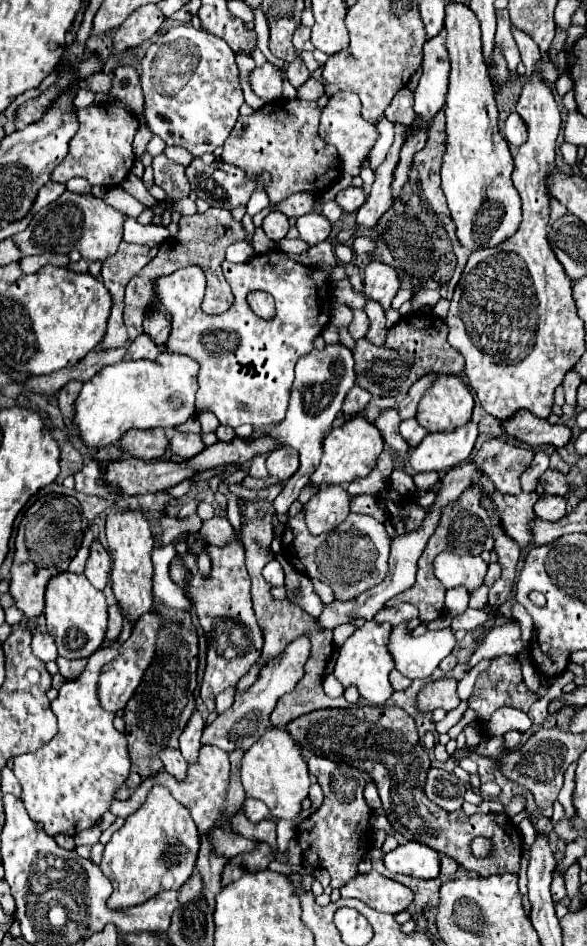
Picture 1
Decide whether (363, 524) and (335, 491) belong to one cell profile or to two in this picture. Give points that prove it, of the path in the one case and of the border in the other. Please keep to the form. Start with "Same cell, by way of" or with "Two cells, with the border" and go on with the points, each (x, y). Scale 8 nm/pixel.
Two cells, with the border (304, 506), (306, 525), (310, 533), (315, 536), (334, 530), (348, 518), (351, 512)

